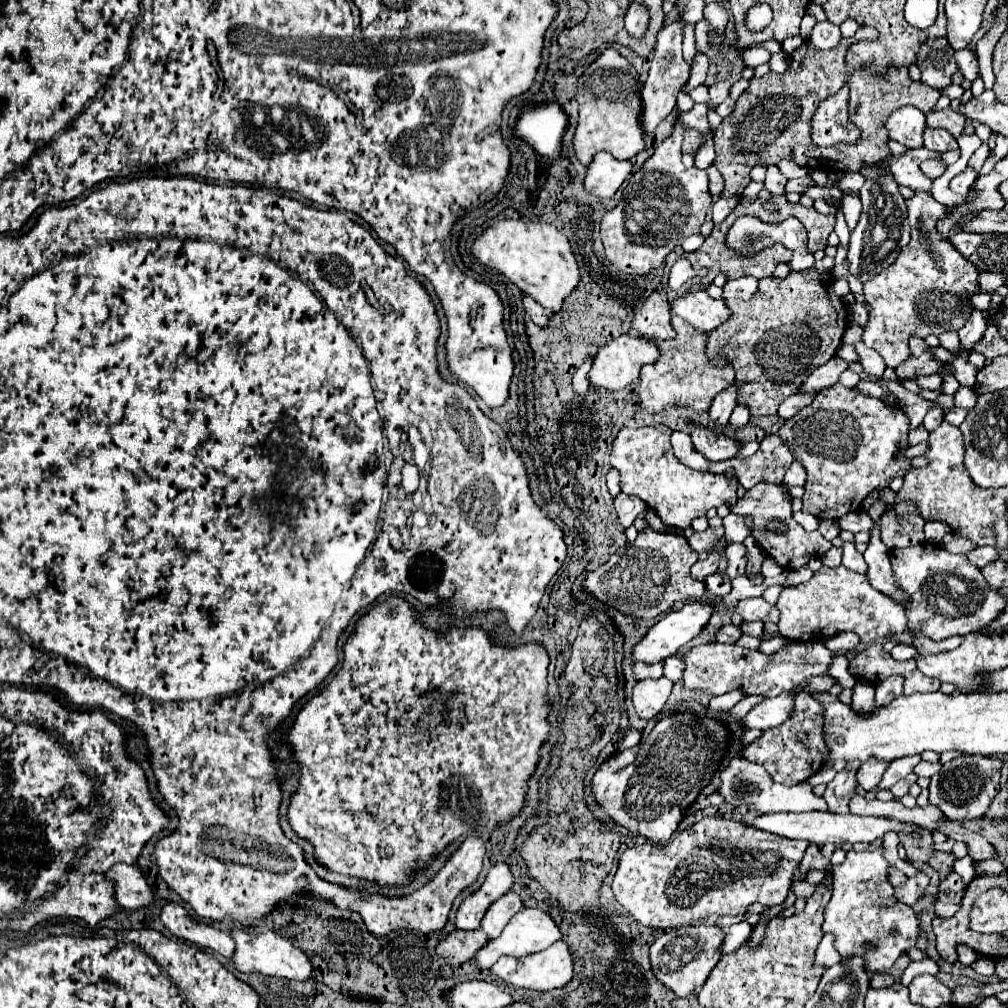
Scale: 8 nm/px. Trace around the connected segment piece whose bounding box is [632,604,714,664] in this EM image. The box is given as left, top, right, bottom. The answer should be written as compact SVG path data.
M684 604L678 610L668 612L658 624L654 624L644 638L640 638L632 650L632 662L654 664L676 654L680 646L690 642L706 626L714 606Z

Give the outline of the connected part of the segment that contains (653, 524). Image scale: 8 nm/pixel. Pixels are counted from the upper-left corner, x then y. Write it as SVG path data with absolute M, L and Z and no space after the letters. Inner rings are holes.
M646 510L644 520L646 520L648 526L650 526L652 530L656 530L656 532L668 532L668 530L670 530L670 528L666 528L666 526L660 522L660 516L658 516L654 510Z

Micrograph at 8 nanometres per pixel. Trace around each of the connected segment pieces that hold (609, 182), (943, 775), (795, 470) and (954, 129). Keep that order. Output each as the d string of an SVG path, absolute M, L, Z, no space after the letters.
M600 152L588 164L584 188L594 196L612 198L630 172L632 164L628 160L616 160L608 152Z
M960 756L954 758L952 762L944 764L938 774L932 776L930 782L930 804L936 804L940 810L944 810L946 818L958 820L958 822L968 822L982 818L994 796L998 794L1000 788L1000 766L1002 760L998 758L988 758L988 756Z
M792 462L792 466L788 468L786 476L784 476L784 484L786 486L804 486L806 482L806 470L800 462Z
M952 108L940 110L940 112L930 112L926 116L926 124L930 128L946 128L952 136L962 136L964 134L964 126L966 126L966 118L958 112L954 112Z

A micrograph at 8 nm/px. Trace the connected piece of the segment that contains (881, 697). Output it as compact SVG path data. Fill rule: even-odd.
M890 676L884 682L876 684L876 704L884 706L892 698L900 696L902 694L902 684L904 684L904 678L900 678L900 676Z

